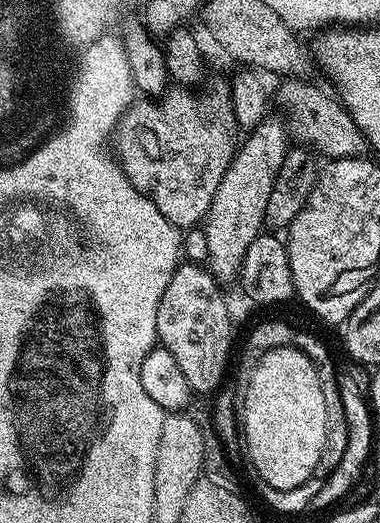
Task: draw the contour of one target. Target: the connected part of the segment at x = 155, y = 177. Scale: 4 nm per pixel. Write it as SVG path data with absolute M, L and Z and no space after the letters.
M216 83L213 87L206 88L200 96L196 96L196 93L192 89L169 89L159 96L158 101L133 102L119 116L114 127L114 155L126 177L134 189L158 205L166 221L181 229L195 228L208 218L214 193L218 193L218 181L222 181L238 146L238 128L229 84Z

